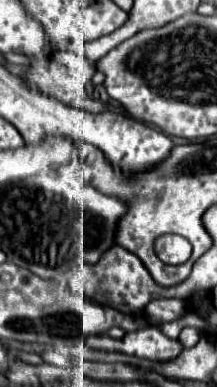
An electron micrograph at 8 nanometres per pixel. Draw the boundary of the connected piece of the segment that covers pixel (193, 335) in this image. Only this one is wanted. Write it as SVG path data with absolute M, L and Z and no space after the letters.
M182 328L182 332L180 332L180 336L178 336L178 342L182 342L182 346L184 348L190 348L190 346L194 346L198 340L200 340L200 332L196 330L196 328Z

